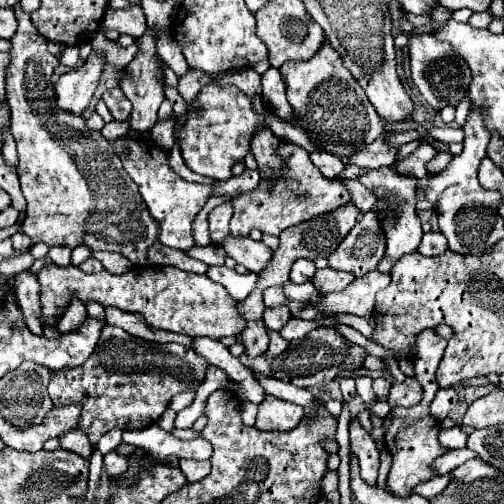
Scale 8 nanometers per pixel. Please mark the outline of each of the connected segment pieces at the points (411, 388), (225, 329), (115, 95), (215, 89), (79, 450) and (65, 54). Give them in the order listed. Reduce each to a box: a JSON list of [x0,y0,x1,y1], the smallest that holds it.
[[389,378,423,408],[37,264,245,340],[103,88,131,120],[179,86,263,180],[61,430,95,460],[61,46,79,68]]

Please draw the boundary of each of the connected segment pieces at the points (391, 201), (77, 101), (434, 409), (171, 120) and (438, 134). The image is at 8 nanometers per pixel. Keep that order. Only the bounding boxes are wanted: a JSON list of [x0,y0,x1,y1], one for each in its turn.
[[339,164,423,274],[53,52,105,116],[429,388,457,420],[152,116,175,150],[426,127,464,143]]

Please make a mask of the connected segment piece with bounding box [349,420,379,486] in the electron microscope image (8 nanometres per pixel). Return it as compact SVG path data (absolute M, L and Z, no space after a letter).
M357 420L351 422L349 432L351 432L351 452L359 460L361 478L367 484L375 486L377 484L377 472L379 472L379 468L375 466L375 462L379 462L379 450L375 448L375 440L371 438L371 434L367 430L363 430L363 426Z

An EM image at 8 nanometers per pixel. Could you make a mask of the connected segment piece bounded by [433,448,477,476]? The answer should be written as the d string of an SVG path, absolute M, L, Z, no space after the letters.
M469 448L447 450L445 454L441 454L437 458L437 464L433 464L433 470L437 472L437 476L443 476L443 474L449 474L453 468L457 468L459 464L463 464L463 462L467 462L471 458L477 458L477 452L473 452Z

